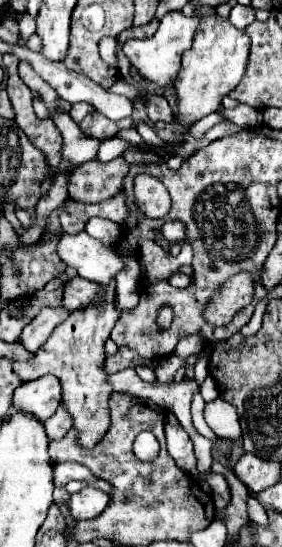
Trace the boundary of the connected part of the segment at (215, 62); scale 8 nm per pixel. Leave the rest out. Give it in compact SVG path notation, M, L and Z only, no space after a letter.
M205 16L191 50L183 54L181 70L175 78L175 98L177 98L175 122L187 128L189 124L215 112L221 106L221 100L243 78L247 56L249 56L249 36L243 30L237 30L229 20L223 18L215 20Z

